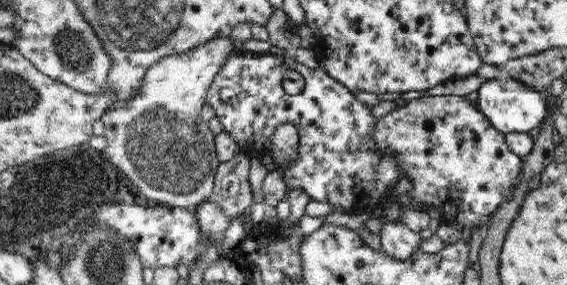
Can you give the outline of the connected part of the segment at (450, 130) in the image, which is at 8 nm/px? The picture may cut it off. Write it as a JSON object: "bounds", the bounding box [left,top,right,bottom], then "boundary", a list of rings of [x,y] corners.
{"bounds":[375,95,522,236],"boundary":[[[441,95],[423,96],[408,100],[401,108],[395,108],[377,119],[375,142],[379,150],[389,156],[395,156],[402,172],[412,183],[409,196],[418,203],[426,204],[439,210],[441,220],[447,223],[458,223],[462,228],[479,224],[482,236],[493,215],[516,190],[515,184],[520,180],[522,158],[506,145],[505,134],[496,131],[488,117],[466,96]]]}

